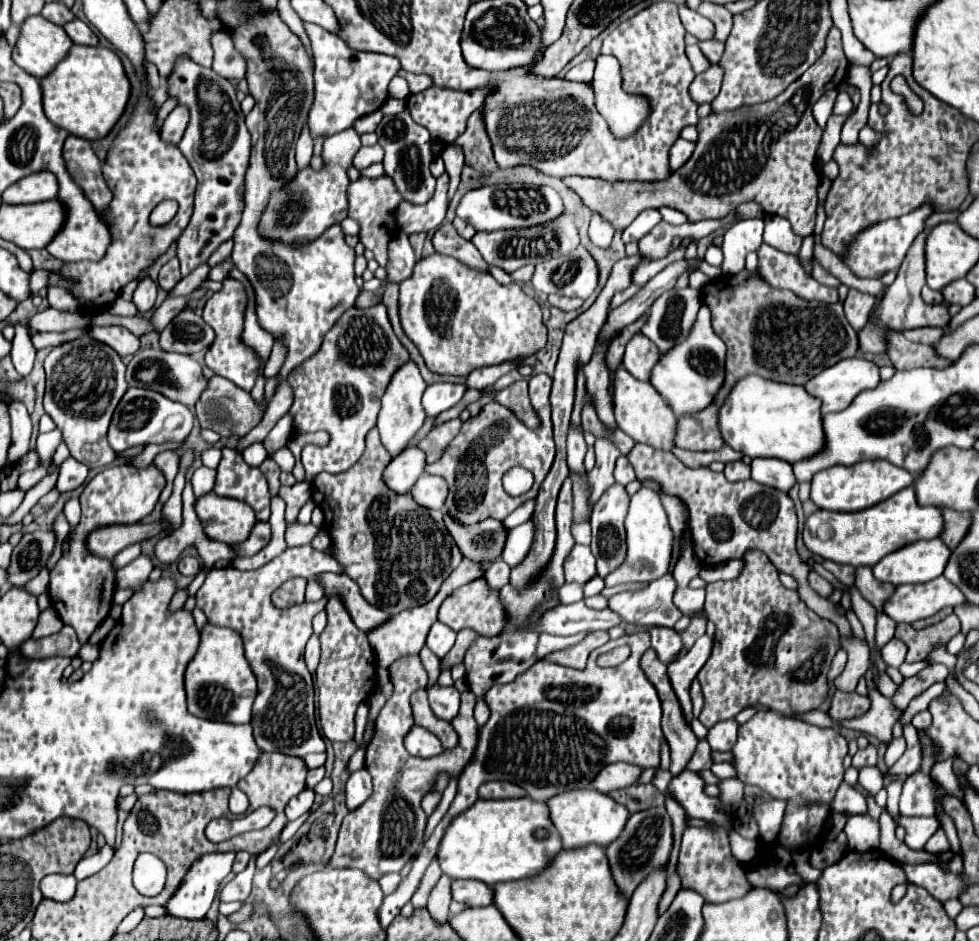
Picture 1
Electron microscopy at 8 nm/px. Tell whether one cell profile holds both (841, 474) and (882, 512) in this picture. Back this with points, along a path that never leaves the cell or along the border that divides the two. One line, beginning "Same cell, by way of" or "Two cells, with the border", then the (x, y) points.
Two cells, with the border (818, 510), (841, 513), (863, 511), (863, 509), (874, 507), (877, 503), (889, 499), (889, 497), (907, 487), (914, 486)

